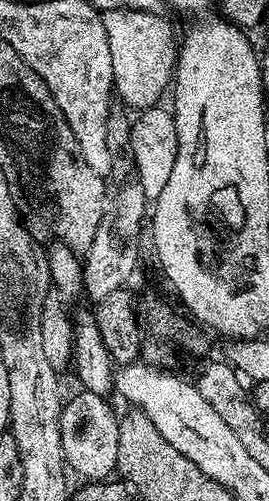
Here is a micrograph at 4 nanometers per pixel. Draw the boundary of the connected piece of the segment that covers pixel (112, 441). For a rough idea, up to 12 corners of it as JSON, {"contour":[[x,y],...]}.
{"contour":[[88,390],[64,401],[63,456],[83,480],[116,473],[119,418]]}

